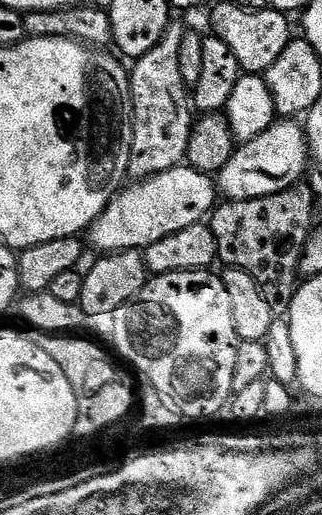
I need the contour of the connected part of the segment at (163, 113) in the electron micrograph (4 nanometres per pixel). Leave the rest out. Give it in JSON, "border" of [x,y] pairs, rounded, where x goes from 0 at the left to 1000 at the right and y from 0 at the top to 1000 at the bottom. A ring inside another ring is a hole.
{"border":[[[531,47],[488,91],[419,117],[407,132],[416,266],[398,340],[413,353],[562,322],[590,295],[612,214],[565,130],[568,83],[568,52]]]}

